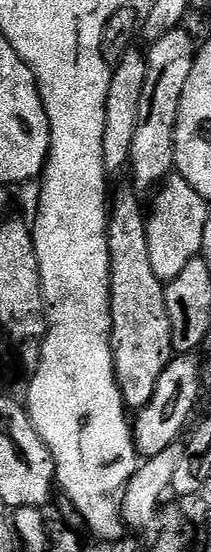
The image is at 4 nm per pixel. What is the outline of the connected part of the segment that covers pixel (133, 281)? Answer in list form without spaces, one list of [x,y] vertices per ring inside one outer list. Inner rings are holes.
[[[134,187],[119,188],[110,193],[107,214],[107,241],[111,259],[111,349],[115,359],[115,380],[123,395],[123,403],[128,409],[143,408],[153,398],[157,378],[173,358],[171,346],[171,323],[167,309],[167,294],[164,281],[153,274],[149,263],[149,238],[147,237],[147,217],[145,206],[139,202],[140,193]]]

